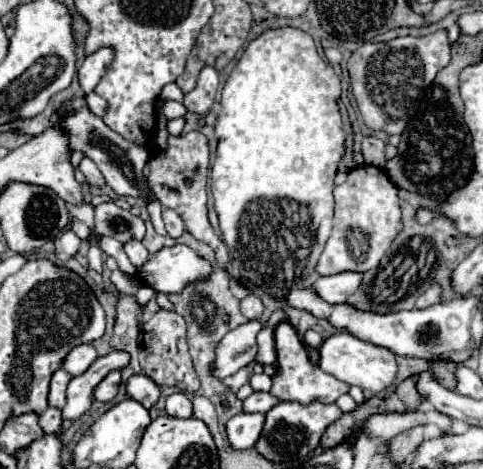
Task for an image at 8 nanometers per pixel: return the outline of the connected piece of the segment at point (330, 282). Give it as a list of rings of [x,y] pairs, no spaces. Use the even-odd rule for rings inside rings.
[[[341,272],[335,276],[319,278],[313,284],[313,288],[325,302],[339,304],[339,302],[347,302],[347,298],[359,288],[361,280],[363,280],[363,272]]]

